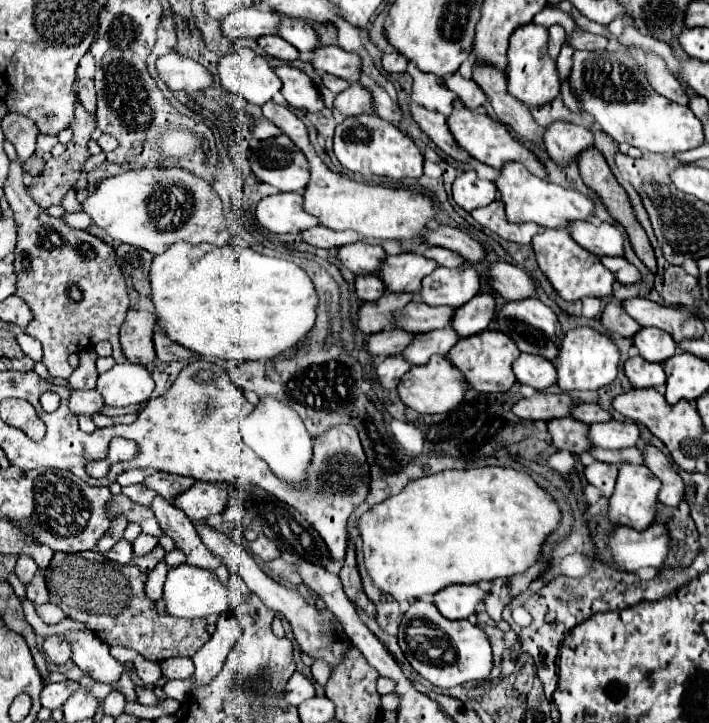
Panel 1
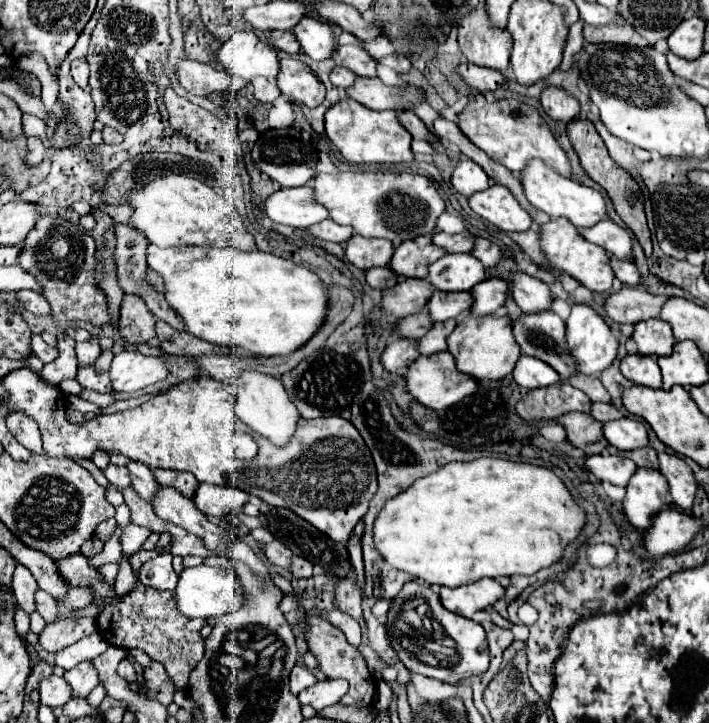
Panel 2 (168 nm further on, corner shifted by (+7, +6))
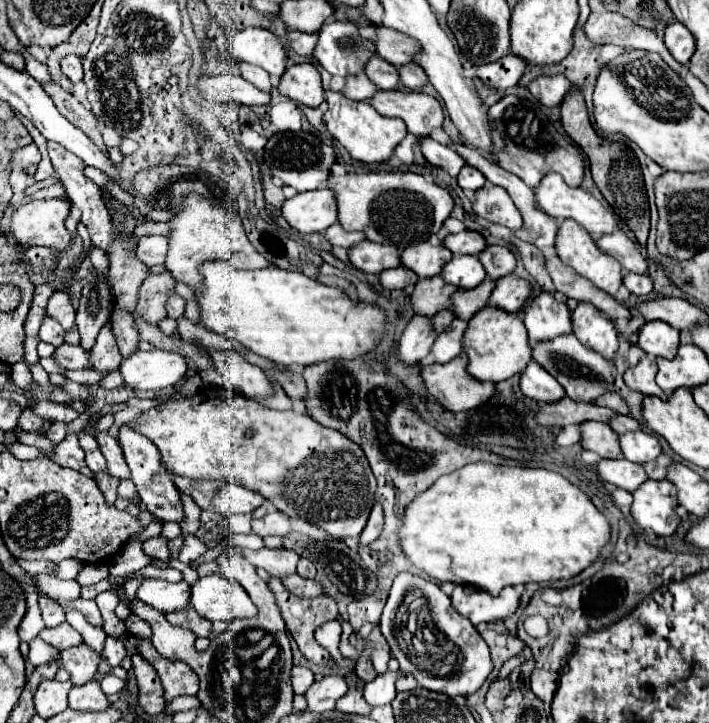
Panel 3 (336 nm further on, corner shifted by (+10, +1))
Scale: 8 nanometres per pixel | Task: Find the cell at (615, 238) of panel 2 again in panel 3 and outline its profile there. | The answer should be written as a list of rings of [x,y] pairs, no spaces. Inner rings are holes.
[[[616,229],[614,233],[610,235],[602,235],[598,241],[596,241],[598,249],[602,249],[604,253],[612,255],[618,263],[622,263],[622,267],[626,271],[632,271],[632,273],[646,273],[648,269],[648,263],[646,259],[640,255],[636,243],[632,239],[628,239],[626,233],[622,233],[620,229]]]

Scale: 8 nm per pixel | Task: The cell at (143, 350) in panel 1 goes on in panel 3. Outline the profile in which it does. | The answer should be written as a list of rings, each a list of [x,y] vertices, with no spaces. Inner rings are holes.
[[[168,271],[160,275],[150,273],[138,291],[136,309],[132,315],[136,319],[142,317],[144,321],[156,325],[160,319],[166,317],[166,299],[172,289],[174,289],[174,277]]]

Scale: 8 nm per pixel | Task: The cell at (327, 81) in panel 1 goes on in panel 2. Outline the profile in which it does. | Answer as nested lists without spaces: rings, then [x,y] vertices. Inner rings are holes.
[[[335,66],[335,70],[331,72],[331,82],[333,82],[337,88],[341,88],[341,90],[351,88],[351,86],[355,84],[355,80],[357,80],[357,74],[353,74],[353,72],[347,70],[347,68]]]

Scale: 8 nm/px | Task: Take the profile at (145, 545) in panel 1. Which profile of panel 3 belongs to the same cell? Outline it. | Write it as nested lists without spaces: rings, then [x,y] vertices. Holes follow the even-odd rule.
[[[154,521],[154,523],[150,523],[144,531],[140,531],[138,535],[134,535],[132,539],[138,539],[138,541],[146,541],[146,539],[152,539],[152,537],[156,537],[156,535],[160,535],[160,531],[162,531],[162,521]]]

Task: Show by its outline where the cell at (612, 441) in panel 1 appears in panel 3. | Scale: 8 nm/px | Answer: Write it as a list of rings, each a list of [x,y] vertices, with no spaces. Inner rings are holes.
[[[634,431],[634,433],[622,433],[618,437],[620,449],[628,461],[634,463],[648,463],[660,455],[660,443],[654,435],[646,431]]]

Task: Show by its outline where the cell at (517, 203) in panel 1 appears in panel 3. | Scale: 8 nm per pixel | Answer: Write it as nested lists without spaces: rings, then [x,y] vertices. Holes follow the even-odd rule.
[[[546,173],[546,177],[542,177],[540,185],[534,189],[534,203],[536,203],[538,209],[548,213],[550,217],[578,221],[592,237],[612,233],[614,227],[616,227],[616,217],[598,199],[594,199],[588,191],[582,191],[580,187],[576,187],[576,189],[568,187],[562,181],[562,177],[558,177],[558,173]]]

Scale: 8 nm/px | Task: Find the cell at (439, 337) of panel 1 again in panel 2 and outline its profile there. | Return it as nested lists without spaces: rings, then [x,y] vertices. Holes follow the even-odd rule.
[[[453,318],[445,322],[435,322],[429,334],[419,340],[419,352],[425,356],[431,356],[431,354],[447,350],[447,336],[455,330],[455,326],[457,322]]]

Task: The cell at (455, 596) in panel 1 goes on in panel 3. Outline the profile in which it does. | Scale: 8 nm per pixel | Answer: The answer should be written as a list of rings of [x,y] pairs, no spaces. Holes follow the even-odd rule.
[[[456,585],[450,599],[454,611],[478,625],[482,621],[500,621],[510,617],[518,607],[520,593],[514,587],[506,587],[498,597],[494,597],[470,585]]]

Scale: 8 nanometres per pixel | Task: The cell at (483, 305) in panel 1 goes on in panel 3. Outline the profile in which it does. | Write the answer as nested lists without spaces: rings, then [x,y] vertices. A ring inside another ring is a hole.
[[[506,275],[502,279],[496,279],[494,283],[496,285],[492,289],[488,303],[508,313],[518,313],[530,297],[530,283],[520,277]]]

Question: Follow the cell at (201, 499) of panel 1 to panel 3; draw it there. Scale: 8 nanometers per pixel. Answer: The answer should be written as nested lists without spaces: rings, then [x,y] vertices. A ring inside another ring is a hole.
[[[228,483],[218,491],[218,497],[214,497],[214,511],[222,517],[230,517],[236,513],[252,513],[256,507],[260,507],[264,501],[262,495],[244,489],[236,483]]]

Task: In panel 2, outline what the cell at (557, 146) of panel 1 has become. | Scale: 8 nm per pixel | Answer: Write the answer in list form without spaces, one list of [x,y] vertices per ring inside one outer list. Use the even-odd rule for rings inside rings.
[[[545,86],[543,88],[541,104],[543,104],[543,110],[553,120],[569,122],[569,120],[579,116],[579,102],[577,102],[577,98],[573,98],[567,90],[557,88],[557,86]]]

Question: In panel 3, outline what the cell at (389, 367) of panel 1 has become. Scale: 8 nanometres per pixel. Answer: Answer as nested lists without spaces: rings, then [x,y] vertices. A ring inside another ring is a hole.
[[[414,315],[408,321],[408,325],[398,341],[398,347],[396,347],[398,361],[404,365],[420,365],[422,361],[428,359],[430,345],[434,343],[434,339],[436,339],[436,335],[430,327],[430,319]]]

